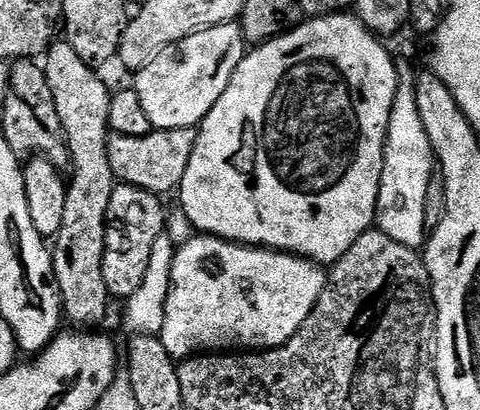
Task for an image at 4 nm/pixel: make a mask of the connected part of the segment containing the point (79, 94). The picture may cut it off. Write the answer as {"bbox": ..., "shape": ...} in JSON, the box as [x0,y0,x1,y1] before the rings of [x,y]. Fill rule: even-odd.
{"bbox":[42,40,118,328],"shape":[[[66,40],[53,41],[48,53],[43,55],[42,65],[50,92],[54,92],[58,120],[62,120],[72,170],[72,178],[70,174],[66,182],[68,195],[62,228],[54,239],[52,271],[56,287],[60,289],[63,317],[67,321],[69,318],[76,328],[100,328],[110,303],[106,279],[102,277],[108,209],[112,191],[118,185],[108,155],[108,117],[112,94],[107,84],[96,75],[99,73],[82,60],[82,56],[78,56]]]}

